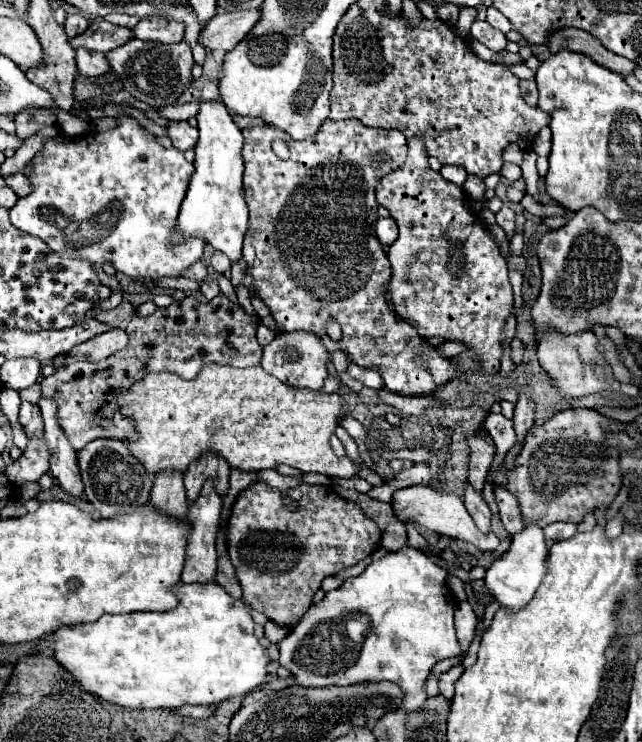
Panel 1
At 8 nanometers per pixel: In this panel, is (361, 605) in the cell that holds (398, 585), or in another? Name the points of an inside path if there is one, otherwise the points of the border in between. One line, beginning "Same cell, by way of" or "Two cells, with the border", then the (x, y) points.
Same cell, by way of (391, 580)

